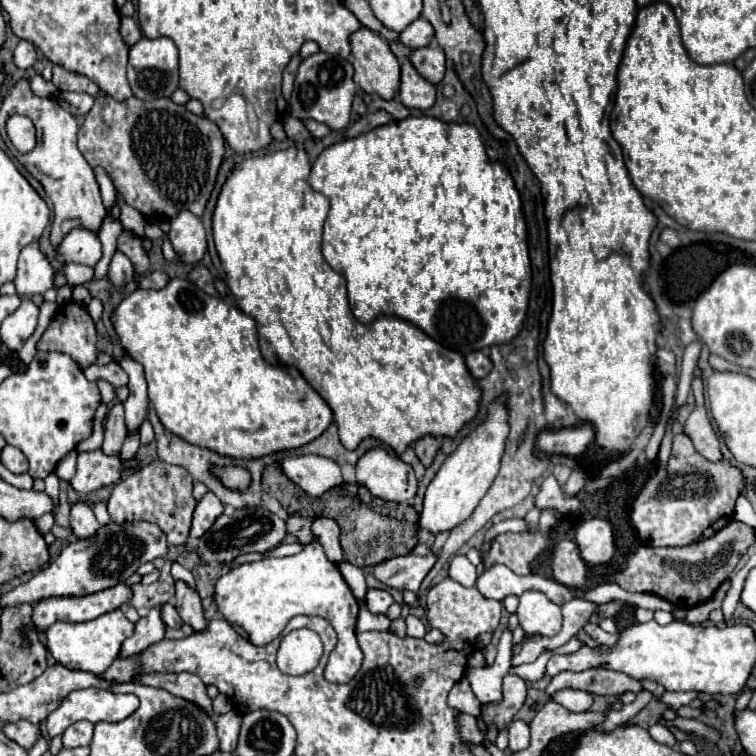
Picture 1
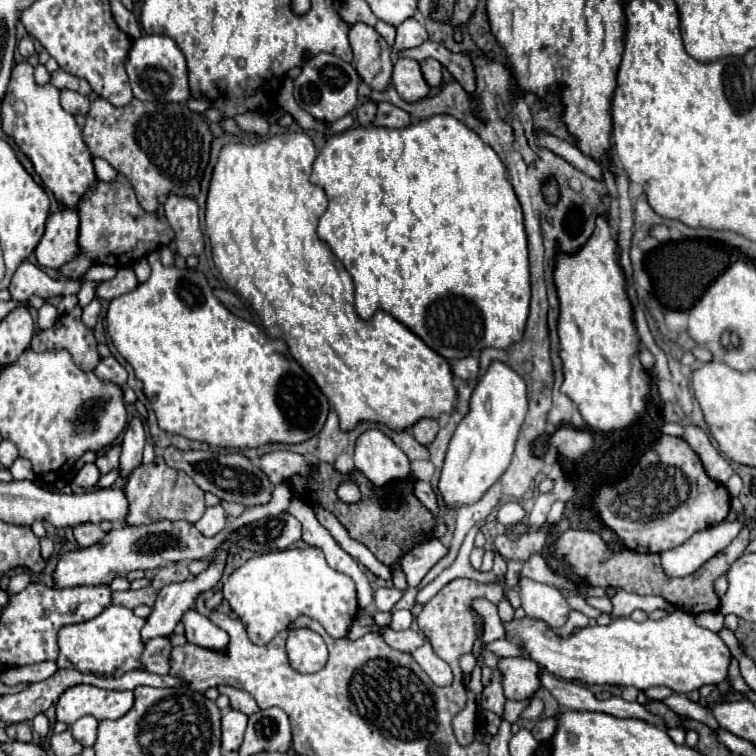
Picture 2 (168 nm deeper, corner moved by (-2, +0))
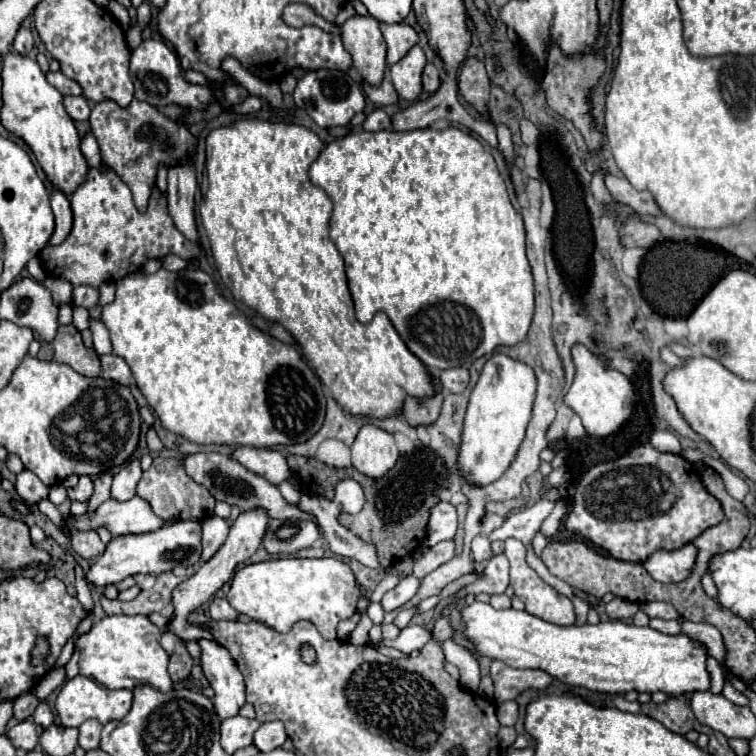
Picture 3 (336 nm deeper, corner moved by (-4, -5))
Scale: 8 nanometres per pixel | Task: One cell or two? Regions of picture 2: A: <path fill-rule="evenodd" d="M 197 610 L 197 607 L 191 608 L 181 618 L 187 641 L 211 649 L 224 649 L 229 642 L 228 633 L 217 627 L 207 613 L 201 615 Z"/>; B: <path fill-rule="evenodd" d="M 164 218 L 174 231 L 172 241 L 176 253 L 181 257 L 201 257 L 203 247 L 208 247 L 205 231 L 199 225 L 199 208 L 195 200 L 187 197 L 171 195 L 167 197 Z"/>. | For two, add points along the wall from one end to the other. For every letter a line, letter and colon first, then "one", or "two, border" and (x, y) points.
A: one
B: one

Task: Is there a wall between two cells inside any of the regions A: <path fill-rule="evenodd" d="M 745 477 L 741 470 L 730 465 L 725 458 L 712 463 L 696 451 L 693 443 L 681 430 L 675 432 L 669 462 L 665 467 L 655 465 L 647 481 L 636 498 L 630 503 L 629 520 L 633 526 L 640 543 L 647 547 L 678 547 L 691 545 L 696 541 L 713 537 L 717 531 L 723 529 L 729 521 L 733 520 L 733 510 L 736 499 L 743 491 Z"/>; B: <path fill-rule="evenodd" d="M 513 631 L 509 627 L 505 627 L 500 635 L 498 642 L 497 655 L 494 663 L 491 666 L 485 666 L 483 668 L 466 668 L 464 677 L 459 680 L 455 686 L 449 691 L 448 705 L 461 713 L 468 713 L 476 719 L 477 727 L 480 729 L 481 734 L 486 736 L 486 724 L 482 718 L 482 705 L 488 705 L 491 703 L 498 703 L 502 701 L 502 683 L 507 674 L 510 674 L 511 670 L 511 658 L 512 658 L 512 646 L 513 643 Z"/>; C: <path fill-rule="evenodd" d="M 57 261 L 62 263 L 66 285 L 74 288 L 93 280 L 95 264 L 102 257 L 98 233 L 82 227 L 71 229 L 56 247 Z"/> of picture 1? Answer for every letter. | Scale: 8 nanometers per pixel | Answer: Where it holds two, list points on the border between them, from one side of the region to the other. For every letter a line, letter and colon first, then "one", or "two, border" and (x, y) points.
A: one
B: two, border (465, 676), (472, 693), (482, 704)
C: two, border (63, 267), (68, 262), (78, 262), (86, 264), (91, 268)

